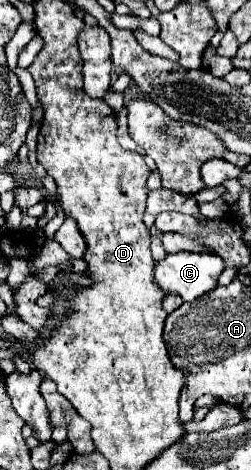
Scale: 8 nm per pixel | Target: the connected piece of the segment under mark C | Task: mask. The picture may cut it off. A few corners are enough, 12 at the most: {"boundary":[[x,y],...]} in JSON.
{"boundary":[[166,253],[154,267],[164,293],[194,301],[216,287],[218,255]]}

